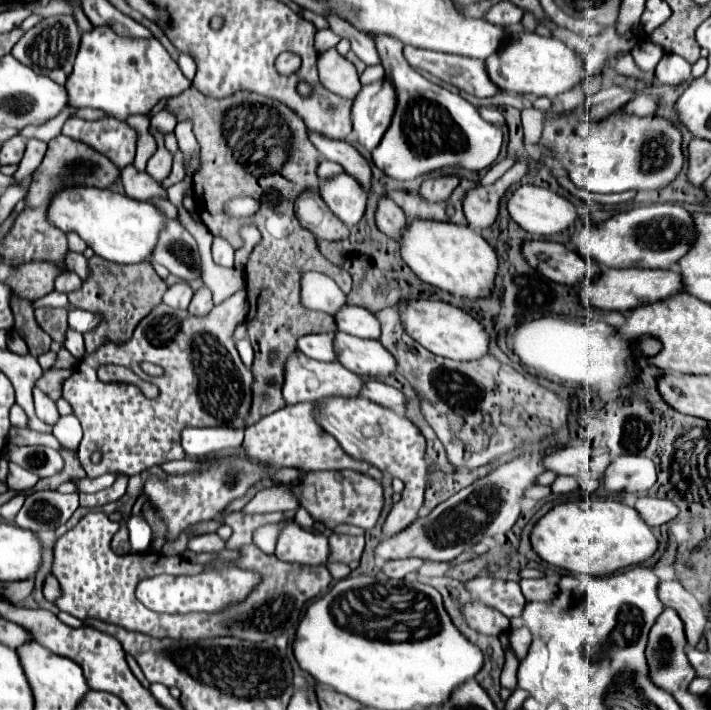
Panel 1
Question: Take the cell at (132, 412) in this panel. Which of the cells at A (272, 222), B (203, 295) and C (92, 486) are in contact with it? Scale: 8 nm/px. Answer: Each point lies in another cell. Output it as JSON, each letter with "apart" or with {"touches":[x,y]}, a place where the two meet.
{"A":{"touches":[252,395]},"B":{"touches":[199,316]},"C":{"touches":[105,473]}}

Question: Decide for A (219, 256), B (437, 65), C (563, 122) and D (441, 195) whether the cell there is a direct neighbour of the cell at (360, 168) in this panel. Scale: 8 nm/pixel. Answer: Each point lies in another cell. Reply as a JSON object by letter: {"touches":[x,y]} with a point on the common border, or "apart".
{"A":"apart","B":"apart","C":"apart","D":"apart"}

